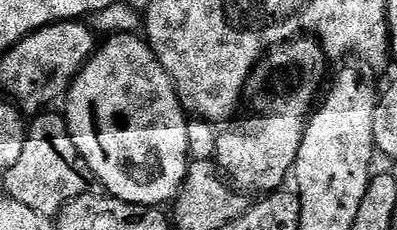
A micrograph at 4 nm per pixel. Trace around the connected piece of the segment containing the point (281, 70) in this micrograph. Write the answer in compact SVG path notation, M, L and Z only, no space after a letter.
M315 38L289 39L279 52L280 56L268 54L261 58L247 82L253 92L253 106L272 108L272 120L256 120L246 125L244 132L225 131L218 138L214 163L245 194L271 194L281 191L287 180L289 183L296 167L298 146L302 146L304 125L321 95L320 86L328 66L327 56Z

